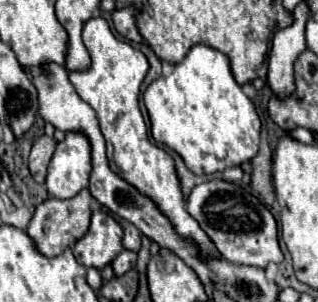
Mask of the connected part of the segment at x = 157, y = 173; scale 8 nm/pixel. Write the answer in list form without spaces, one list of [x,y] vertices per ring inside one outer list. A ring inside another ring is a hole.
[[[101,17],[89,19],[85,23],[83,43],[93,63],[87,71],[69,73],[69,79],[77,89],[79,97],[85,103],[89,103],[97,113],[101,133],[107,141],[109,167],[159,207],[159,211],[173,223],[177,235],[189,239],[199,249],[199,259],[203,261],[219,259],[221,253],[217,251],[217,247],[213,247],[209,235],[201,231],[199,223],[185,209],[185,197],[181,191],[173,157],[167,151],[159,149],[155,143],[151,143],[147,137],[147,127],[139,109],[139,89],[149,69],[147,57],[141,51],[133,49],[127,41],[117,39],[111,33],[107,21]]]

